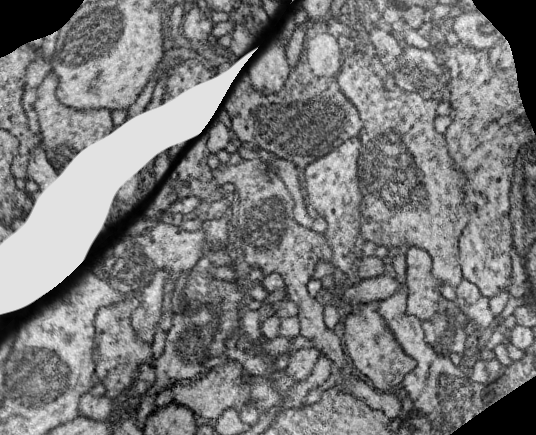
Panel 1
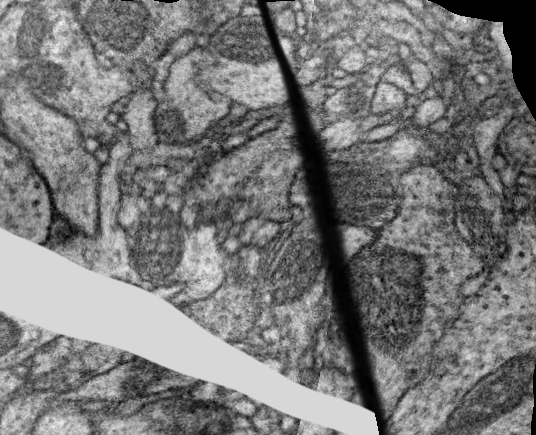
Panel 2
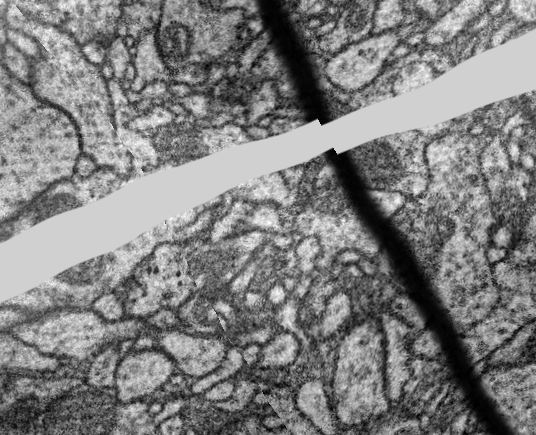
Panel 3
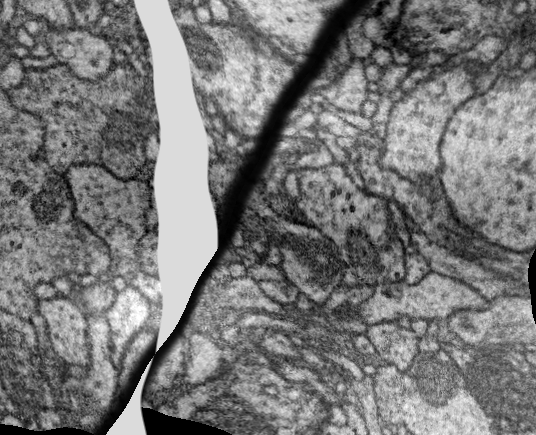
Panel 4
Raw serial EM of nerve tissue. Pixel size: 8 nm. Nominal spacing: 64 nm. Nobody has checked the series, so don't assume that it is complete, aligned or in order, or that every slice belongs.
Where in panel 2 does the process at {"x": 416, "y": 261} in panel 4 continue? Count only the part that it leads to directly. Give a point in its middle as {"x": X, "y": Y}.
{"x": 5, "y": 382}

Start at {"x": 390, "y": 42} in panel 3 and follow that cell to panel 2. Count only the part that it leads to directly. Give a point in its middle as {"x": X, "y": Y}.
{"x": 337, "y": 137}

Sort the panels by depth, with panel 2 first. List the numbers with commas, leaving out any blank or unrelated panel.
2, 1, 3, 4

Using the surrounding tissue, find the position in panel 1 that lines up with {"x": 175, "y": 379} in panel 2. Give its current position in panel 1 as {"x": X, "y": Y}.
{"x": 220, "y": 331}

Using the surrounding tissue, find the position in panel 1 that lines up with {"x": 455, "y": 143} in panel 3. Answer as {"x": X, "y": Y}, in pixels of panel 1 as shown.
{"x": 357, "y": 68}

